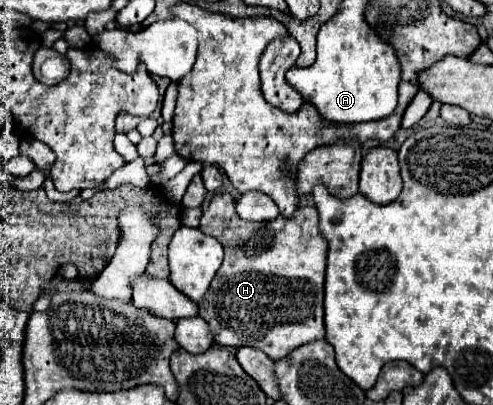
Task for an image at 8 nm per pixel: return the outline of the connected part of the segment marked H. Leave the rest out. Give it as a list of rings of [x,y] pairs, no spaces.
[[[227,192],[215,194],[209,208],[201,216],[201,230],[209,236],[215,234],[225,248],[225,262],[217,278],[199,302],[199,316],[211,326],[215,342],[221,346],[253,346],[279,360],[293,348],[313,340],[325,338],[325,264],[327,240],[319,234],[319,212],[315,206],[301,206],[291,218],[275,218],[271,222],[247,222],[235,214],[235,200]]]

